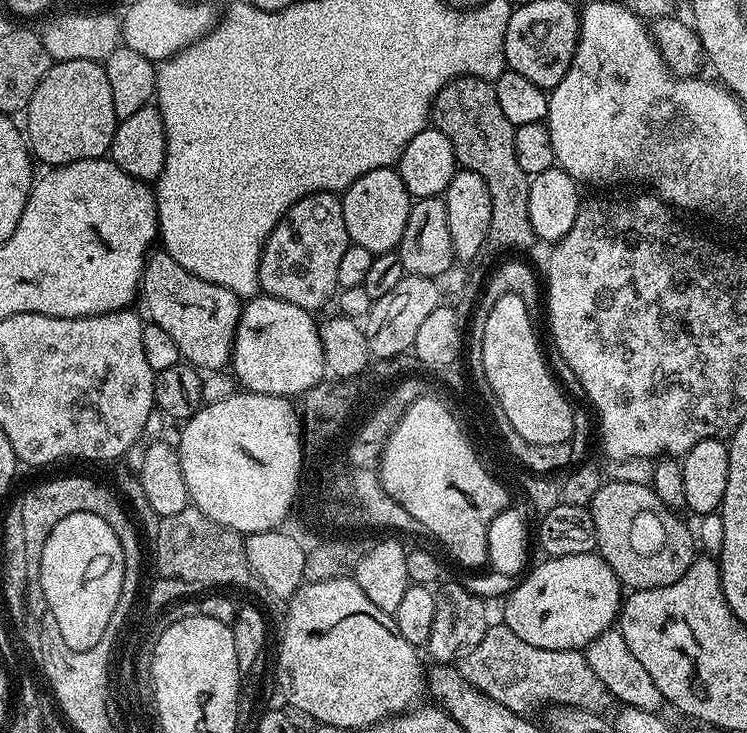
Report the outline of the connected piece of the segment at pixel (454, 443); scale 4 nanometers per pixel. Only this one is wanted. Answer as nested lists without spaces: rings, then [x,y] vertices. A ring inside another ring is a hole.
[[[424,400],[415,402],[404,412],[403,418],[396,423],[388,441],[384,444],[384,452],[380,456],[378,467],[382,486],[386,490],[386,494],[395,502],[402,505],[413,518],[418,518],[422,525],[425,526],[426,533],[429,537],[433,536],[454,559],[460,564],[465,564],[468,568],[484,568],[488,562],[488,535],[490,534],[490,522],[494,522],[494,518],[498,518],[498,514],[502,514],[504,508],[509,507],[508,500],[509,489],[494,481],[493,478],[487,479],[484,472],[480,472],[480,464],[476,464],[476,460],[472,456],[472,452],[468,452],[468,444],[464,444],[464,440],[460,440],[460,432],[456,432],[456,424],[452,424],[452,420],[448,417],[448,412],[444,412],[444,408],[440,408],[440,404],[435,404],[433,400]]]

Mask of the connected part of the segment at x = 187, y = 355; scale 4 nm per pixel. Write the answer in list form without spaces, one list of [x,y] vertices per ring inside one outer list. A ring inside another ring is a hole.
[[[156,250],[144,265],[144,279],[139,295],[144,296],[143,311],[147,319],[162,326],[178,345],[181,357],[197,370],[220,370],[232,359],[232,343],[240,321],[241,297],[235,296],[226,286],[206,282],[190,270],[178,266],[170,253]]]

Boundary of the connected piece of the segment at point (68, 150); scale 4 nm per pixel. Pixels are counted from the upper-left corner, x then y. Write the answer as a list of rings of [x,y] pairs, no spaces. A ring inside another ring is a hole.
[[[61,60],[53,63],[38,90],[34,90],[34,98],[30,98],[27,116],[26,143],[31,155],[39,163],[41,160],[44,166],[107,157],[118,121],[103,63],[94,60]]]

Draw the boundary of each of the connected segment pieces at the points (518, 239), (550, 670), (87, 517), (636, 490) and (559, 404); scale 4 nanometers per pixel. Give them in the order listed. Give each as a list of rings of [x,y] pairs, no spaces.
[[[460,76],[452,80],[438,94],[432,103],[431,123],[454,146],[457,165],[463,171],[473,172],[486,182],[490,190],[490,230],[488,238],[491,247],[513,248],[520,252],[537,243],[534,226],[530,226],[530,178],[522,166],[518,166],[518,154],[514,150],[516,128],[502,114],[498,106],[498,94],[493,81],[477,76]]]
[[[502,622],[497,623],[497,628],[496,625],[489,627],[482,642],[464,653],[458,667],[466,682],[482,690],[482,694],[490,694],[494,702],[502,702],[502,706],[521,714],[545,706],[600,712],[603,704],[610,700],[606,686],[602,686],[598,674],[590,670],[583,651],[542,650],[530,646],[530,642],[522,642],[522,638]]]
[[[72,513],[63,518],[54,526],[54,530],[50,530],[49,537],[46,538],[46,544],[43,547],[41,558],[41,584],[42,591],[46,594],[46,602],[48,603],[48,616],[58,624],[108,624],[109,619],[113,617],[114,606],[118,603],[119,595],[122,594],[122,578],[123,578],[123,550],[119,545],[118,537],[113,530],[96,514],[92,513]]]
[[[609,479],[594,494],[590,511],[596,531],[596,552],[614,570],[625,589],[670,586],[670,582],[678,582],[690,570],[698,555],[696,540],[680,517],[683,515],[668,508],[651,484]]]
[[[506,294],[498,298],[490,316],[486,319],[484,333],[481,336],[480,354],[484,367],[484,376],[489,382],[490,390],[502,406],[507,421],[514,426],[526,442],[538,442],[538,446],[554,446],[558,442],[569,442],[573,439],[572,427],[576,420],[572,417],[572,404],[564,397],[565,389],[558,383],[553,369],[544,361],[544,352],[540,349],[540,340],[536,337],[536,328],[532,325],[533,313],[528,310],[518,294]]]

